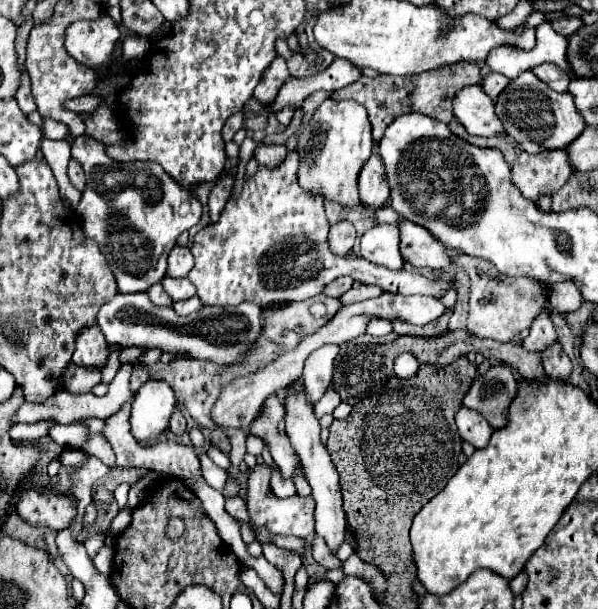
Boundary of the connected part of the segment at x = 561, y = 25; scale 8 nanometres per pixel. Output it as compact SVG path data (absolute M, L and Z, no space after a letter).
M561 17L561 19L553 19L551 21L551 27L563 35L563 37L569 37L573 31L577 31L581 27L581 19L579 17Z

